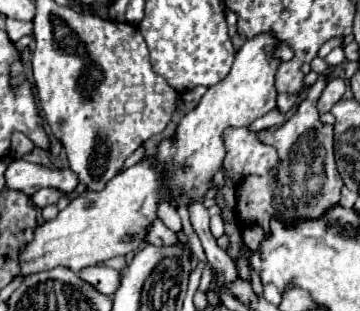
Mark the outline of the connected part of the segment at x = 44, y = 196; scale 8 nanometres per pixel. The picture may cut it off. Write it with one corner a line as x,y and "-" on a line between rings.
40,188
34,196
30,196
30,200
32,200
32,204
34,204
36,208
44,208
44,206
48,206
48,204
56,204
60,196
62,196
62,194
60,194
58,190
54,190
54,188

